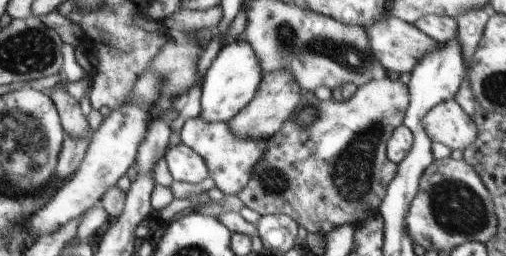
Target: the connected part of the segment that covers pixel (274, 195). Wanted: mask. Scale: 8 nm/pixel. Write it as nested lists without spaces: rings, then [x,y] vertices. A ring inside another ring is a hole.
[[[384,76],[381,79],[374,79],[371,80],[368,84],[363,84],[362,86],[357,87],[357,91],[352,95],[352,98],[349,98],[348,100],[345,101],[335,101],[333,98],[330,99],[329,101],[318,101],[315,99],[315,97],[310,94],[309,92],[302,91],[301,92],[302,96],[302,106],[298,108],[292,116],[289,117],[288,120],[284,121],[284,124],[280,127],[280,130],[278,132],[275,132],[270,140],[267,142],[267,149],[266,152],[264,153],[264,156],[262,157],[261,161],[258,161],[256,163],[256,166],[254,167],[254,170],[252,171],[252,176],[250,177],[250,180],[248,181],[248,184],[237,194],[240,197],[240,200],[245,204],[246,207],[249,209],[255,210],[258,212],[258,214],[262,215],[288,215],[291,216],[296,222],[297,225],[302,228],[305,228],[308,233],[316,233],[318,235],[326,236],[331,230],[334,230],[336,227],[342,226],[342,225],[354,225],[360,226],[366,219],[369,219],[372,215],[378,214],[379,213],[379,208],[382,202],[382,199],[384,198],[384,195],[386,194],[386,187],[388,184],[391,183],[391,180],[396,176],[397,173],[397,164],[393,163],[388,157],[387,157],[387,142],[388,139],[392,136],[392,133],[398,128],[400,125],[403,124],[403,120],[406,114],[406,111],[408,110],[409,107],[409,102],[410,102],[410,95],[409,95],[409,90],[407,87],[407,84],[404,84],[404,82],[401,82],[399,80],[391,80],[390,77]],[[302,107],[314,107],[317,110],[317,119],[308,127],[305,129],[300,127],[297,124],[297,112],[302,108]]]

